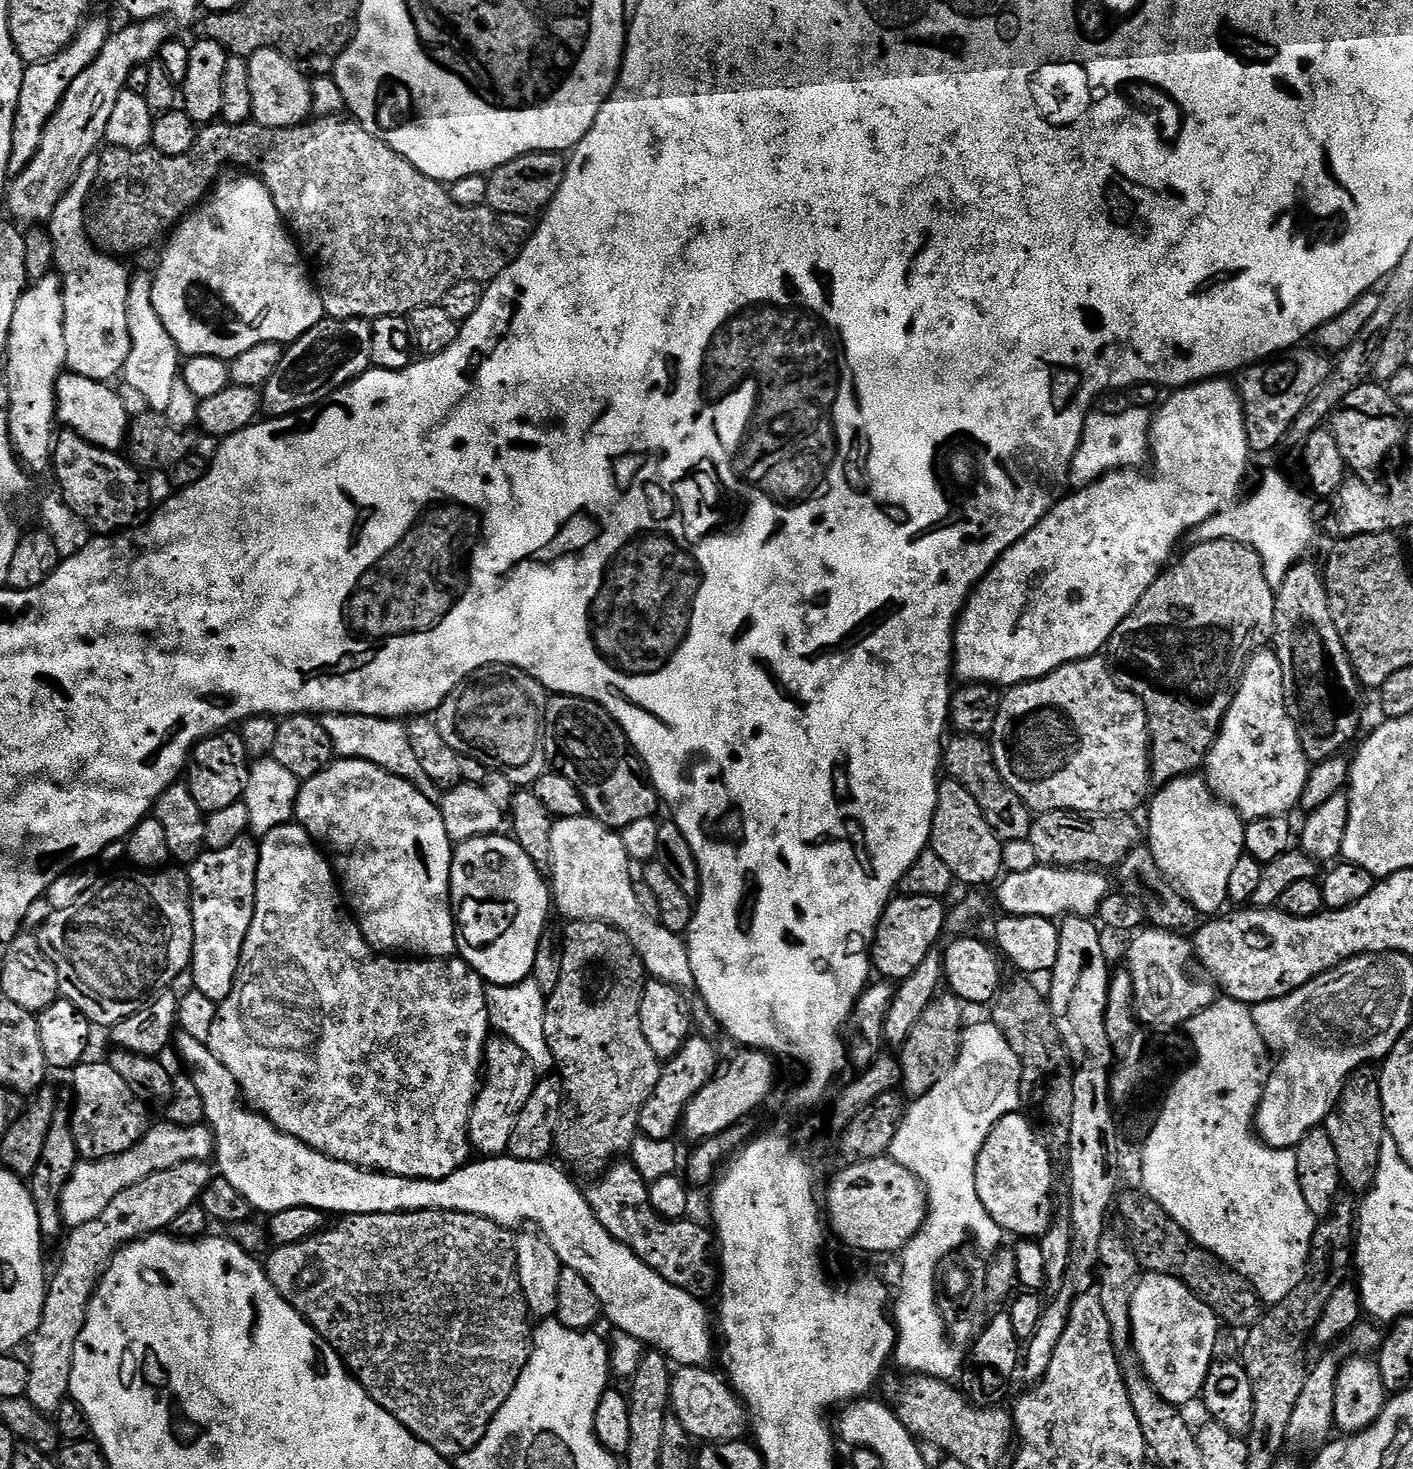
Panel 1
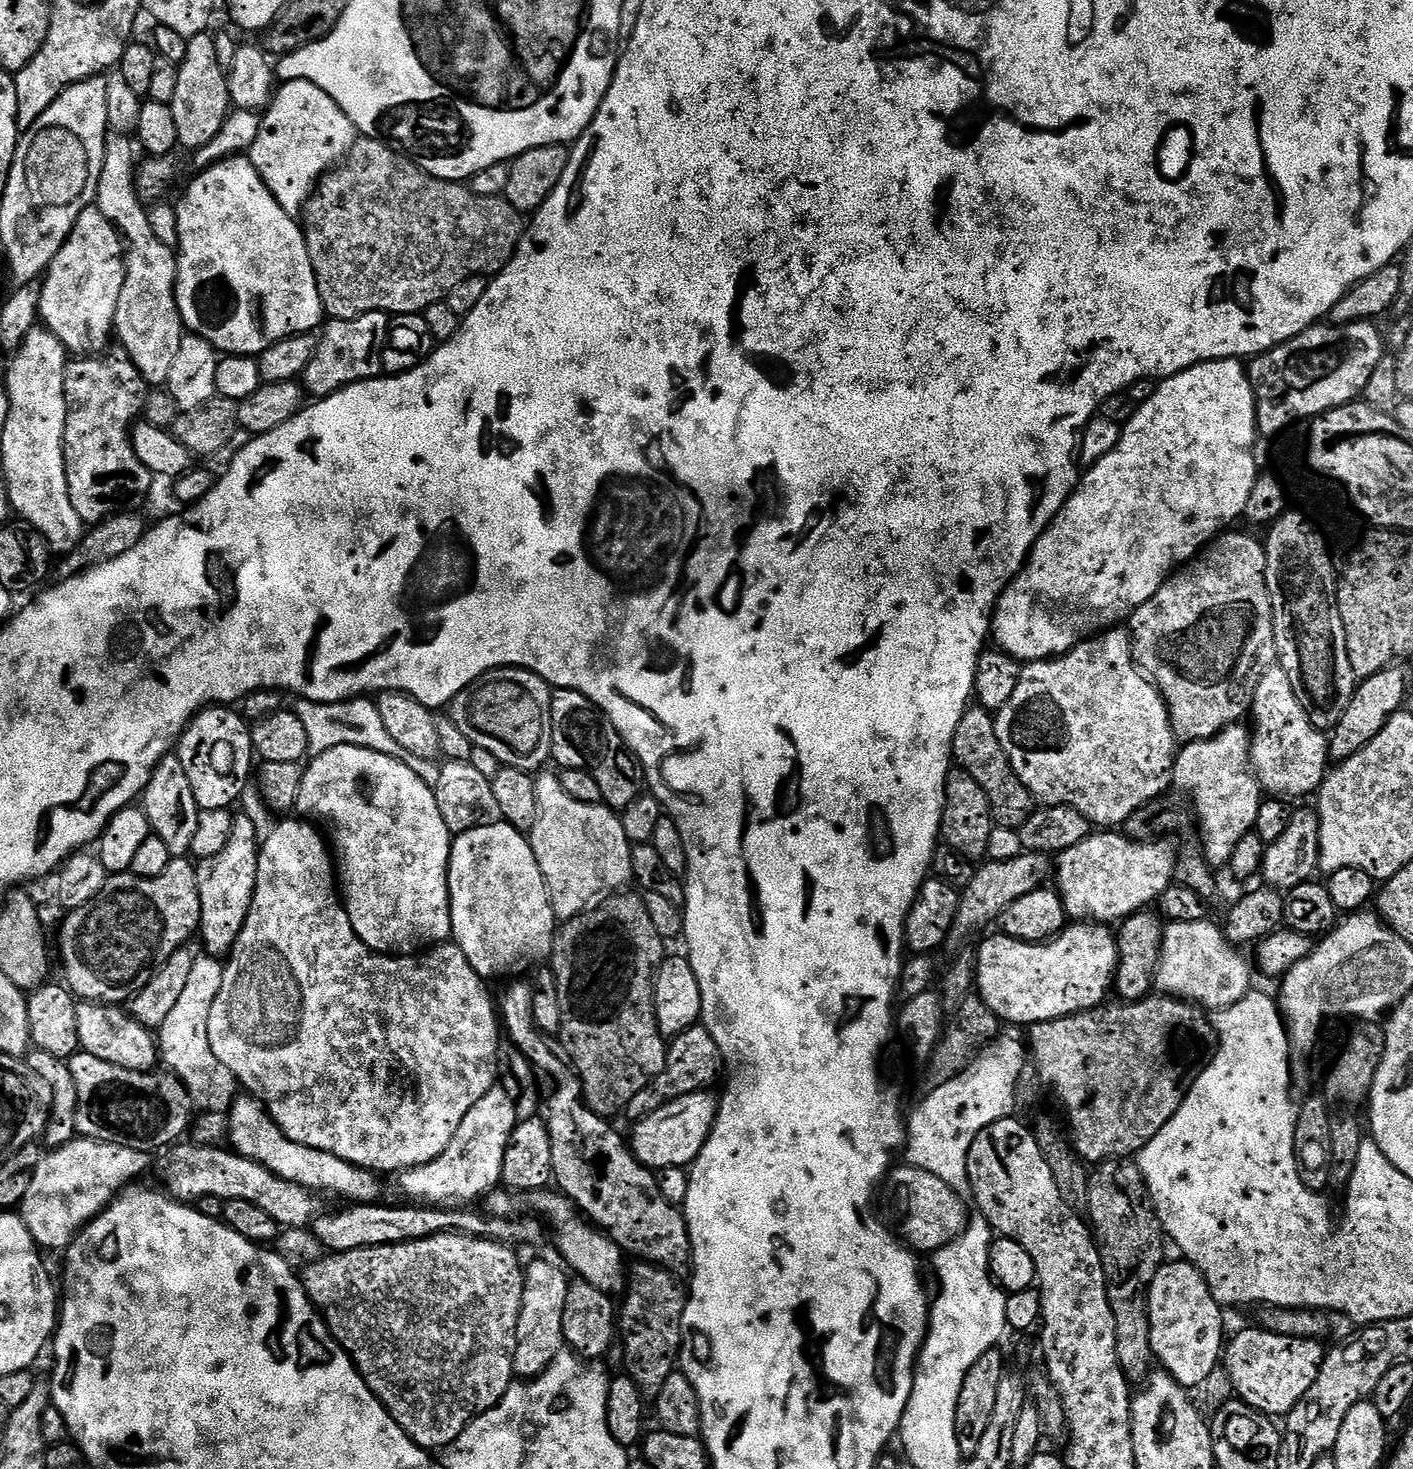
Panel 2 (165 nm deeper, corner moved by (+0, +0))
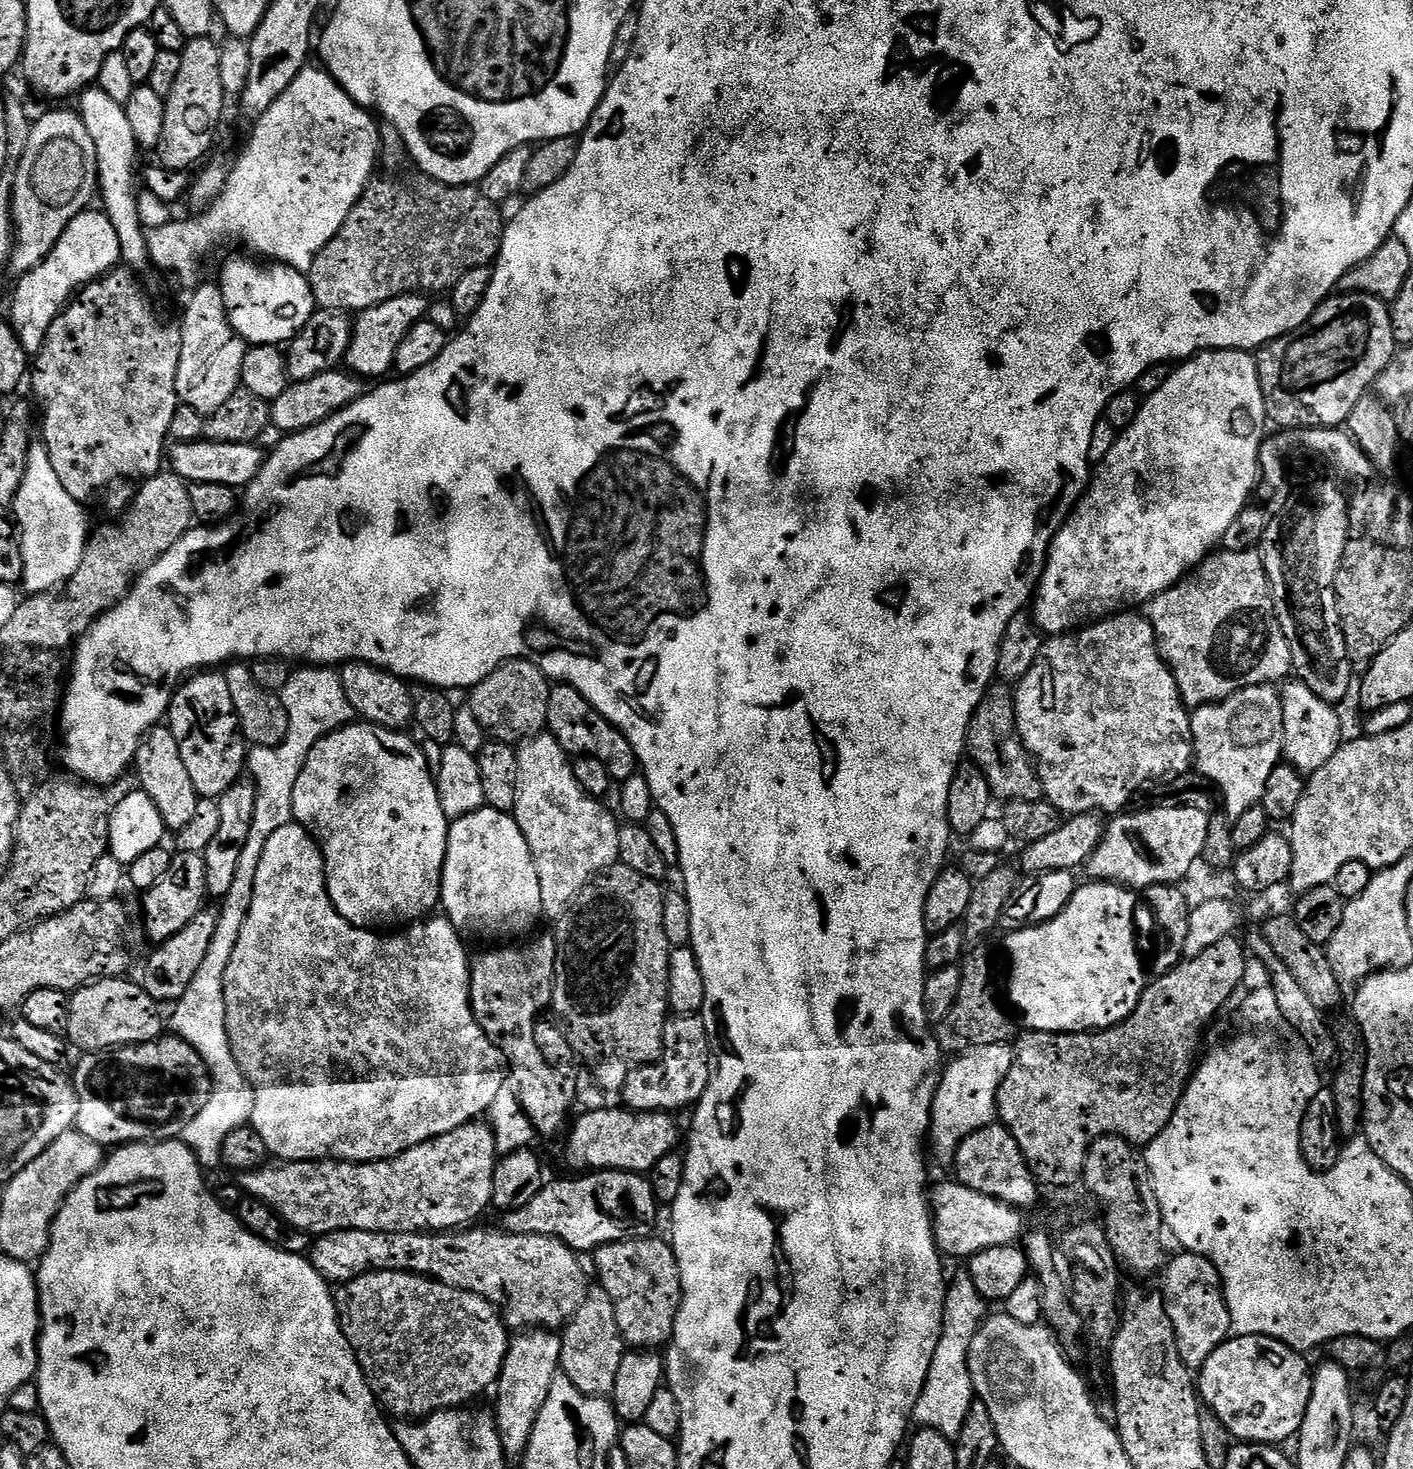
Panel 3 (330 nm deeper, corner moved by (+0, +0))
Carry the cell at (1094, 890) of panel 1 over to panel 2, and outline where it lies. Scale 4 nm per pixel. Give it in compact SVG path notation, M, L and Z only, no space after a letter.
M1116 830L1097 832L1100 832L1097 836L1096 833L1089 835L1087 840L1078 842L1078 846L1070 846L1070 850L1059 853L1054 864L1054 888L1062 898L1065 913L1073 921L1112 926L1159 901L1163 892L1174 884L1178 852L1164 838L1155 842L1137 842Z

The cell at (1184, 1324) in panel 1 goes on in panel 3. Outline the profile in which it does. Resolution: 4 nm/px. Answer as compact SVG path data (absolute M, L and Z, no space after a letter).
M1181 1251L1179 1255L1167 1261L1166 1271L1163 1273L1165 1276L1162 1295L1178 1342L1178 1354L1189 1370L1198 1370L1206 1362L1206 1358L1210 1358L1210 1354L1214 1354L1214 1350L1218 1350L1218 1346L1229 1339L1232 1323L1228 1304L1224 1301L1224 1284L1220 1281L1216 1267L1205 1256L1199 1256L1193 1252Z

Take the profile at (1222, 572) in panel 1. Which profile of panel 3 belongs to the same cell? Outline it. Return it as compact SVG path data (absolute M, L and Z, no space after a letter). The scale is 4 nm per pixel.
M1213 551L1173 588L1149 600L1146 618L1152 623L1160 656L1174 674L1182 702L1189 710L1217 704L1243 688L1287 681L1293 675L1290 642L1286 642L1286 634L1282 634L1276 617L1272 587L1259 551Z

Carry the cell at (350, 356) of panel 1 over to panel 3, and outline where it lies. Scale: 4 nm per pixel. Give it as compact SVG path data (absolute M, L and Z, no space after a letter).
M405 294L390 298L378 306L359 313L352 326L352 341L346 357L347 367L361 378L387 377L389 375L387 372L391 373L395 369L400 343L406 338L406 334L410 334L410 330L419 320L427 317L429 303L427 295Z

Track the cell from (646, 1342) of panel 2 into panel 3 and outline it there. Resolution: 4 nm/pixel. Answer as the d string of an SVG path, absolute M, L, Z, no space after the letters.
M637 1238L603 1244L594 1253L596 1272L600 1275L599 1287L604 1288L606 1294L610 1294L610 1302L614 1302L614 1314L618 1318L618 1330L625 1345L632 1350L656 1350L667 1345L671 1341L672 1331L680 1313L680 1303L684 1301L678 1258L667 1239L656 1239Z

